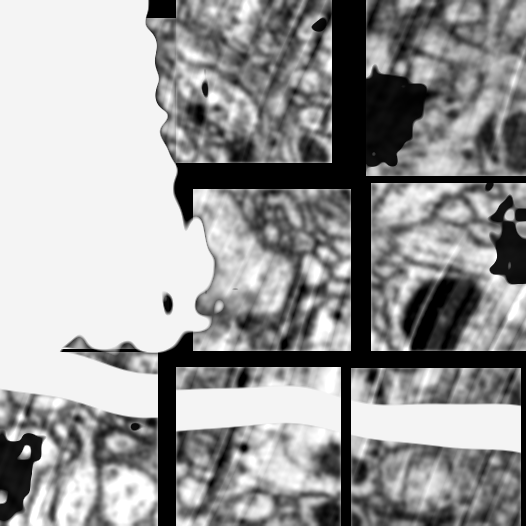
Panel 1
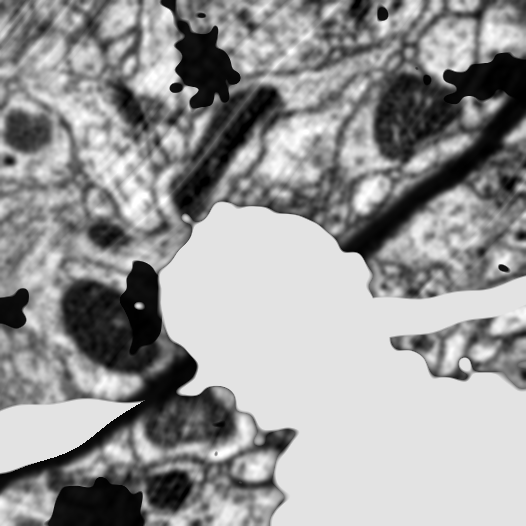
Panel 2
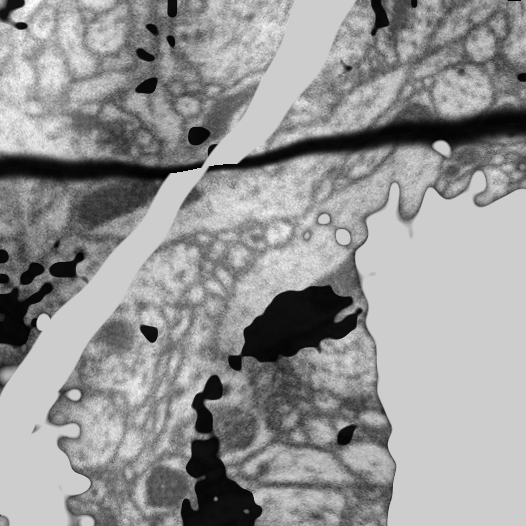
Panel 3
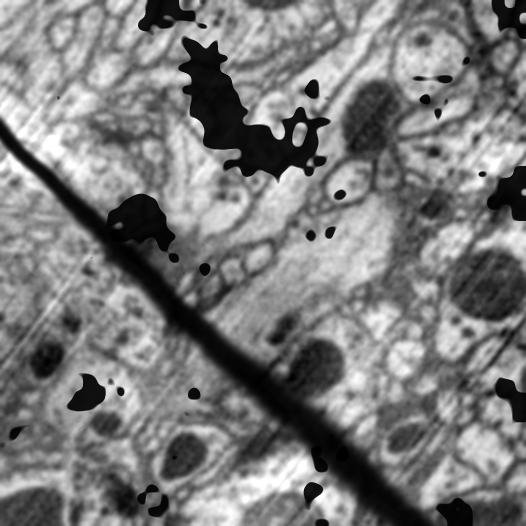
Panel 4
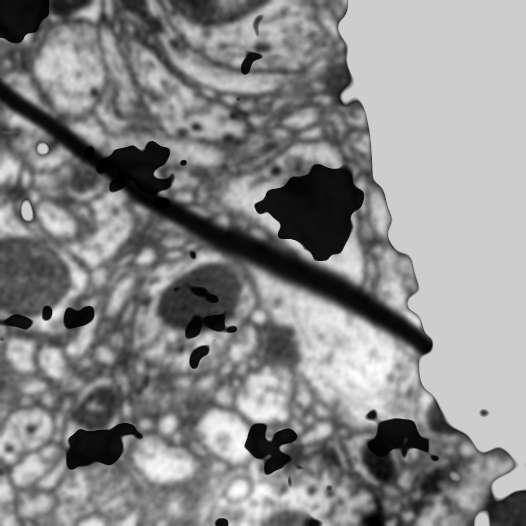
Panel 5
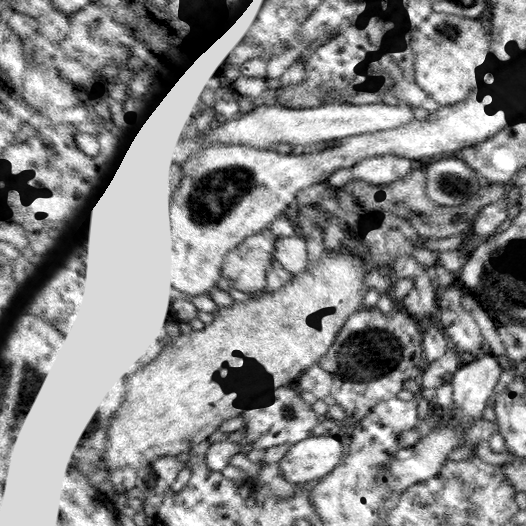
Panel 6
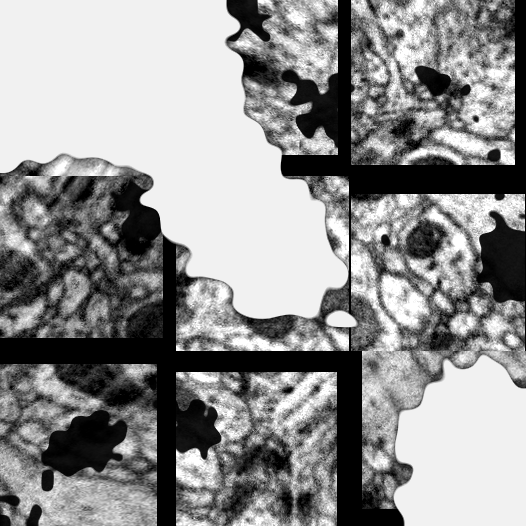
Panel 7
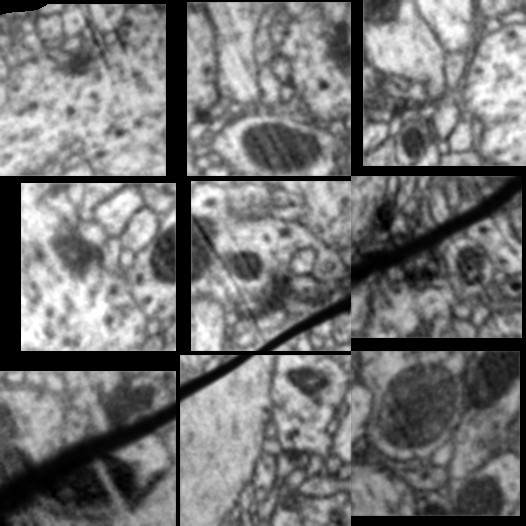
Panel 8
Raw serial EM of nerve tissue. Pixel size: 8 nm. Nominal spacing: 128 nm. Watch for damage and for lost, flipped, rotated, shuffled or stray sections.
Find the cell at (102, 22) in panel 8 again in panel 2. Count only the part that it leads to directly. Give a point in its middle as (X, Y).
(124, 13)

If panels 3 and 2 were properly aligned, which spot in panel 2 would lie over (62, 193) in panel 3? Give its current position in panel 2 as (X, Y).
(88, 208)

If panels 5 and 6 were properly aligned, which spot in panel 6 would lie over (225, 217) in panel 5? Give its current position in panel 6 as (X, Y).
(290, 209)

